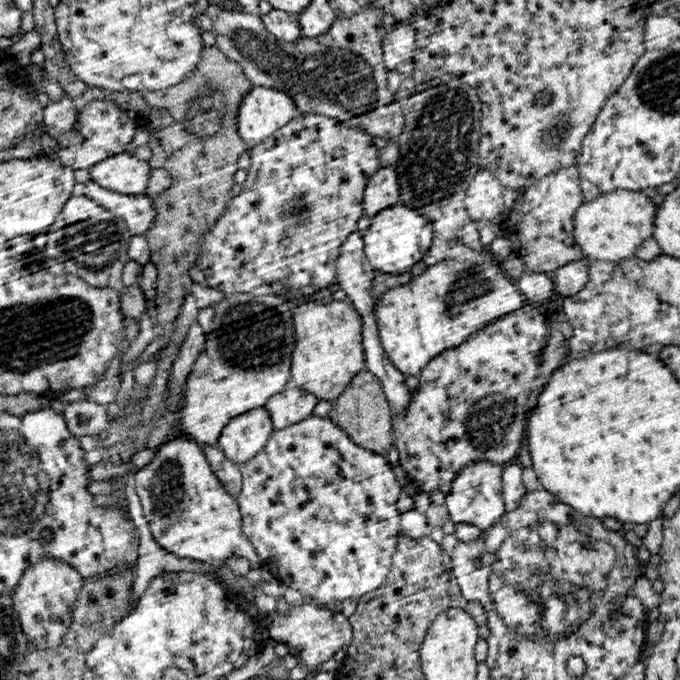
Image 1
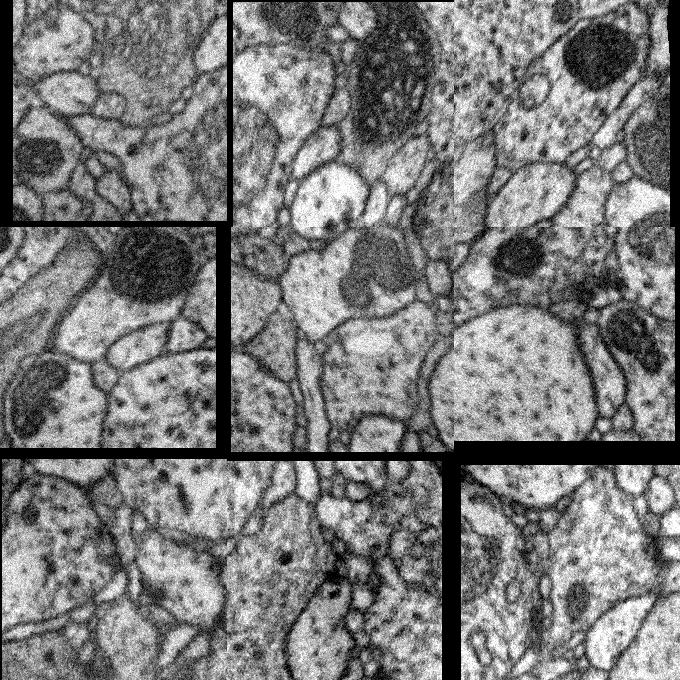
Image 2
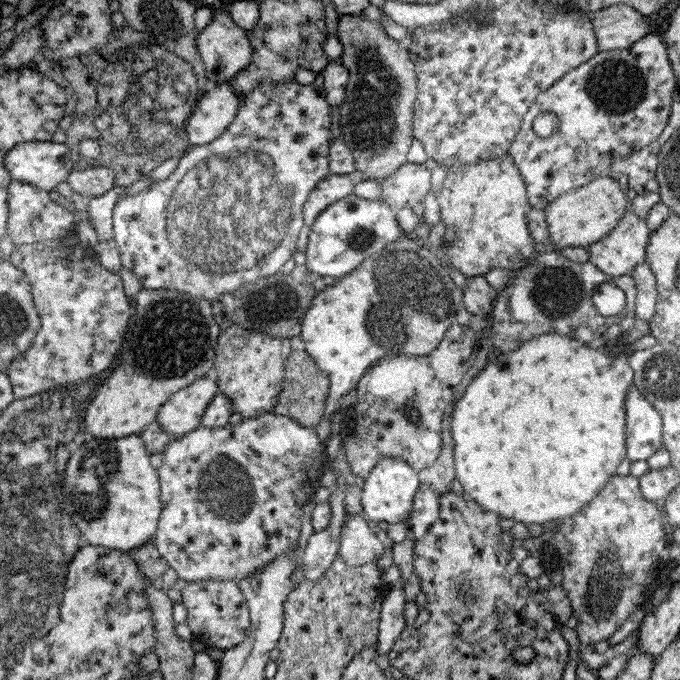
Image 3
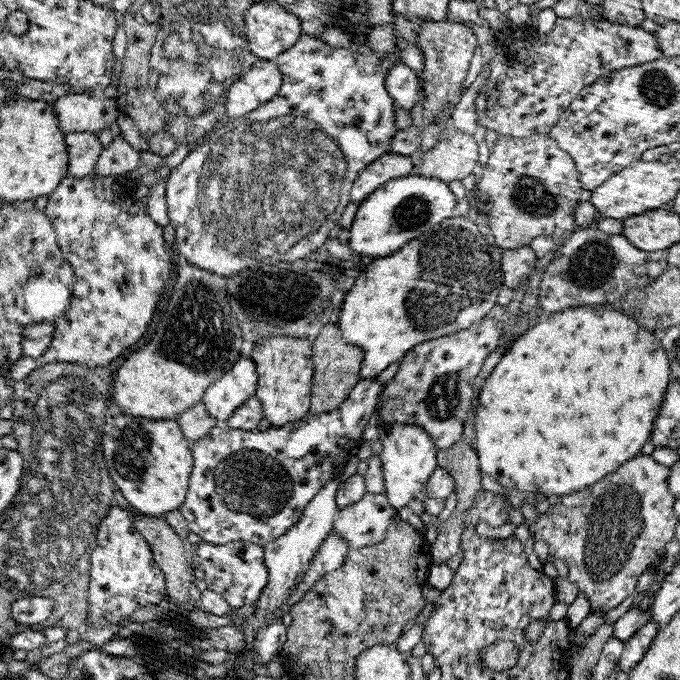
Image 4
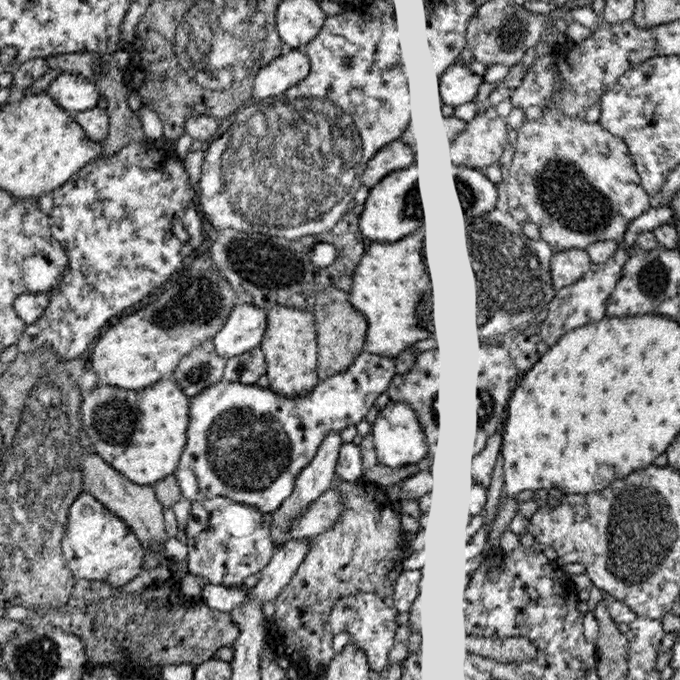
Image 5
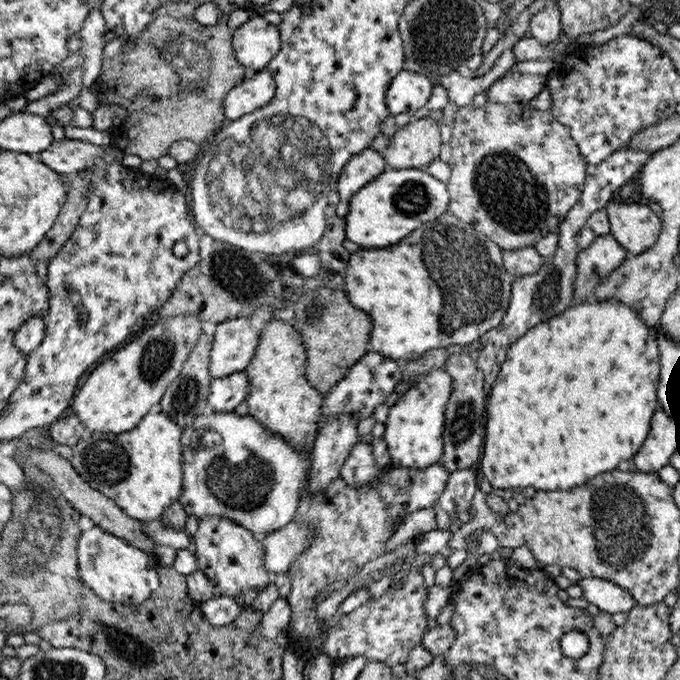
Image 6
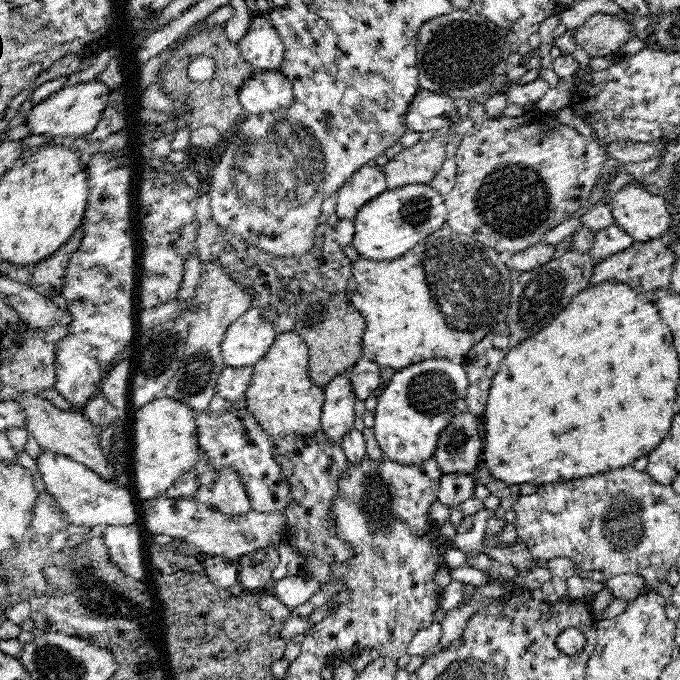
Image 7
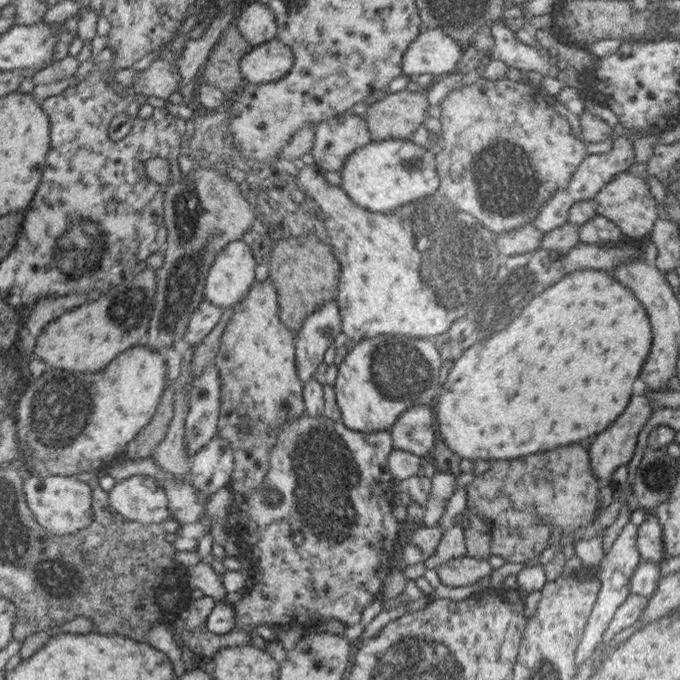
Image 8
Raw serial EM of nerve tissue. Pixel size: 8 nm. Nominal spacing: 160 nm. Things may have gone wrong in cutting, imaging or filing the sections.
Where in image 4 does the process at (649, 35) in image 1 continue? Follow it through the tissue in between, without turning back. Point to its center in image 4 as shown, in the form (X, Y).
(677, 40)

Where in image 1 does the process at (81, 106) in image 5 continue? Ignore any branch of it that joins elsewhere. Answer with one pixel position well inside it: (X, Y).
(123, 174)

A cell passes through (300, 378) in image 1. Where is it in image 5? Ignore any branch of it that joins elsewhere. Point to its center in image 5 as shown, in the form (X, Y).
(291, 344)

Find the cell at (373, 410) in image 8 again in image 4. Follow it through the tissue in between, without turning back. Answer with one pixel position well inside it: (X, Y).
(408, 455)

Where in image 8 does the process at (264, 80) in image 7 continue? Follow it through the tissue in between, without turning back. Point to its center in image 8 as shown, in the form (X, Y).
(271, 61)

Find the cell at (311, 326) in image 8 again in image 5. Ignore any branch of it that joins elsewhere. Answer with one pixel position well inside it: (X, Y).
(318, 478)

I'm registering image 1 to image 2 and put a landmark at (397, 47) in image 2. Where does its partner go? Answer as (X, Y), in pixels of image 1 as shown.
(439, 89)

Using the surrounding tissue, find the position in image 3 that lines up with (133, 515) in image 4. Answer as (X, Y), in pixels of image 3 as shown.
(104, 554)

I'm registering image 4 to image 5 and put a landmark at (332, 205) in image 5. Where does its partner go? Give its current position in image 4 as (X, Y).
(323, 225)

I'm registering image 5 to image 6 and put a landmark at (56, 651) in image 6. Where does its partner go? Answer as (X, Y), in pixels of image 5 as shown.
(29, 619)

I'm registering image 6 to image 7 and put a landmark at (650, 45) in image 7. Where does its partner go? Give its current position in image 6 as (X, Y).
(627, 30)

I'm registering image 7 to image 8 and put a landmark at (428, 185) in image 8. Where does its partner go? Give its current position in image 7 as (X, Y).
(442, 223)

